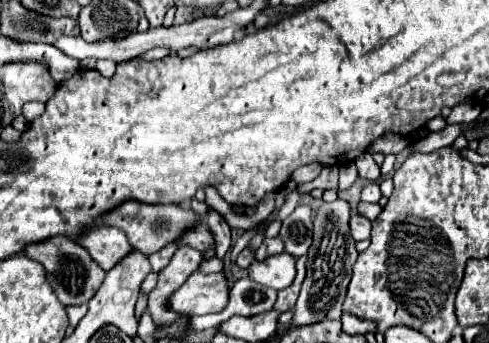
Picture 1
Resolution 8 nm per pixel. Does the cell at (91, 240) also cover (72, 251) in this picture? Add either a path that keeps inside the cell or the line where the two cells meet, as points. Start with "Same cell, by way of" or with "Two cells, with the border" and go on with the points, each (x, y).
Two cells, with the border (76, 239), (77, 243), (80, 243), (85, 249), (87, 249), (87, 251), (91, 254), (91, 257), (100, 265), (100, 268), (103, 268), (107, 272)

